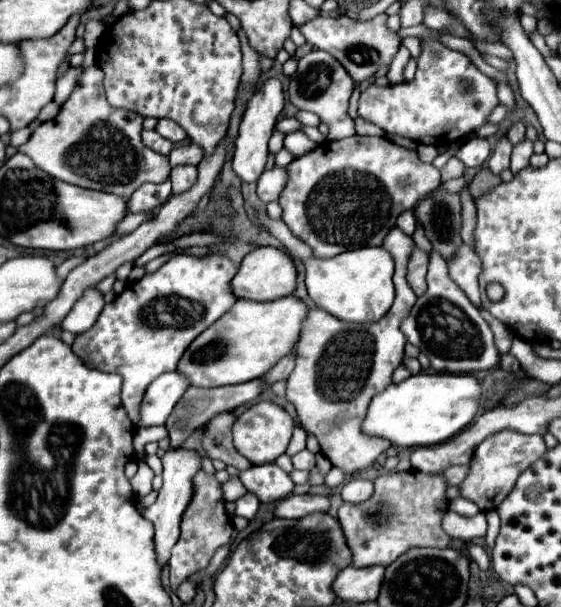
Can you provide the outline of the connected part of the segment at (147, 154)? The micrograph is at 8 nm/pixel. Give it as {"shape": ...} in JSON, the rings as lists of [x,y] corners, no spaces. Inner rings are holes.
{"shape":[[[88,67],[76,89],[60,107],[60,113],[40,123],[30,139],[18,147],[36,167],[70,185],[130,197],[140,183],[164,183],[170,175],[170,159],[144,147],[140,139],[142,117],[134,111],[116,109],[104,99],[100,69]]]}

